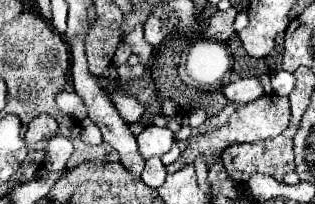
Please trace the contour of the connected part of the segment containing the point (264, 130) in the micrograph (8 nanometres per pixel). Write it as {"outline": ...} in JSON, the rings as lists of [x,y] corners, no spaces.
{"outline":[[[265,94],[259,100],[253,100],[253,102],[245,104],[245,106],[239,106],[239,110],[229,118],[229,122],[223,128],[219,128],[219,130],[215,130],[211,134],[197,134],[197,136],[193,136],[189,140],[189,146],[185,148],[185,152],[181,152],[179,160],[173,162],[171,166],[167,166],[167,174],[173,174],[173,172],[181,170],[183,166],[193,164],[199,156],[203,156],[207,168],[211,168],[213,162],[215,162],[215,158],[219,158],[223,154],[223,150],[229,148],[229,146],[233,146],[233,144],[257,142],[257,140],[279,136],[287,128],[289,116],[291,116],[289,98],[283,98],[283,96],[277,96],[277,94]]]}

